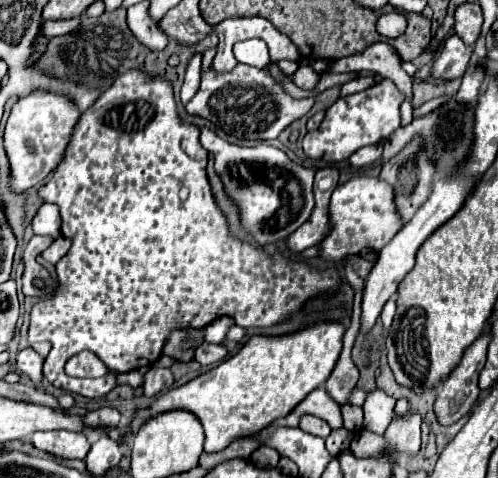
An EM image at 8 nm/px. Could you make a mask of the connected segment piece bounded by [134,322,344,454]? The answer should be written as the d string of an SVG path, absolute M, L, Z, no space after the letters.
M320 322L302 332L280 338L252 336L230 360L220 362L216 368L200 374L184 386L158 396L148 408L138 410L134 418L138 424L144 424L162 412L184 408L194 412L204 426L206 452L220 452L234 440L268 428L276 418L294 410L314 388L324 384L340 356L342 336L344 326L336 322Z

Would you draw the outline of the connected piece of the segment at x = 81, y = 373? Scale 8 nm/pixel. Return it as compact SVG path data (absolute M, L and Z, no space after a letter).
M84 350L80 354L74 354L66 362L66 374L74 376L74 378L100 378L106 372L108 370L98 360L98 356L94 356L94 352L88 352L88 350Z

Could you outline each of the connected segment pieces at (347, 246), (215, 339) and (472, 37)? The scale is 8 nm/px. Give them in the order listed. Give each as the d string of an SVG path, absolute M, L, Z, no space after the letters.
M356 176L340 184L330 200L330 224L332 232L320 244L320 256L326 260L342 260L348 254L358 254L360 250L382 250L390 238L402 228L402 218L394 204L394 190L380 178Z
M228 316L214 320L210 326L206 326L204 340L210 342L210 344L222 344L226 340L226 334L228 334L230 326L234 326L234 320L230 320Z
M464 2L456 8L454 32L464 40L464 44L472 46L482 30L482 8L476 2Z

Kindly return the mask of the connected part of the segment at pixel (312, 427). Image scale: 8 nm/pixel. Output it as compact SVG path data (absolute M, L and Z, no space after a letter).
M304 416L304 418L300 420L300 428L302 428L304 432L310 432L312 436L320 436L320 438L326 438L326 436L332 432L330 426L326 426L322 420L318 420L318 418L314 418L314 416Z

